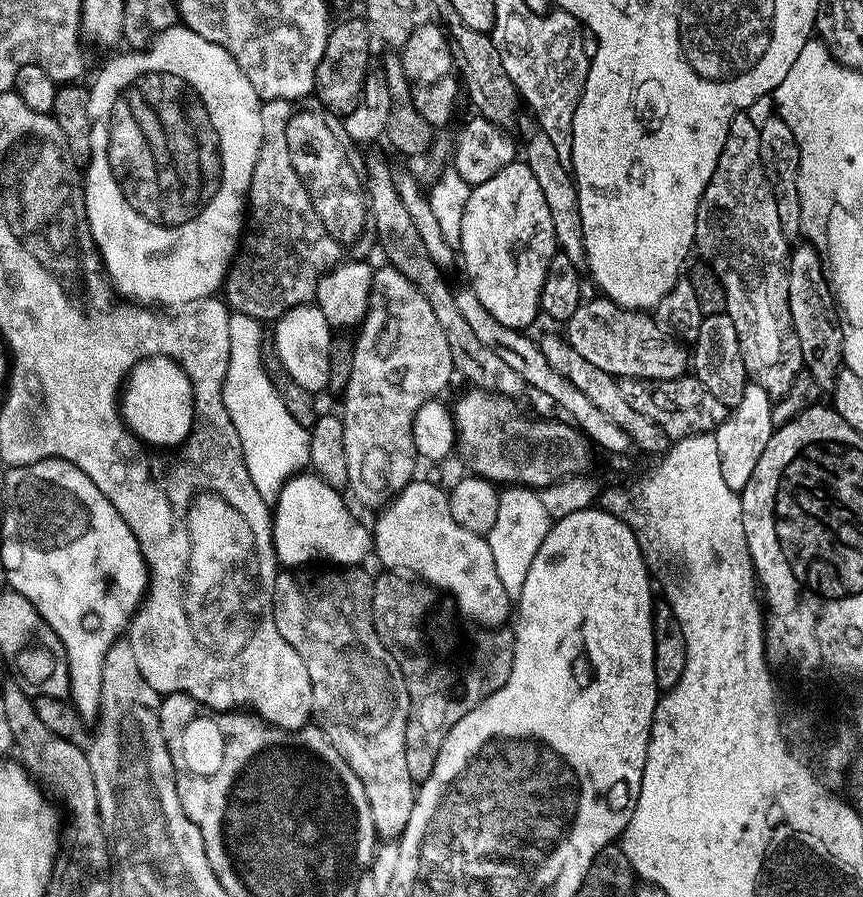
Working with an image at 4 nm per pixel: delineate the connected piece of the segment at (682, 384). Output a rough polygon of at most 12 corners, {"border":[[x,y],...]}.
{"border":[[692,374],[623,377],[626,402],[672,442],[730,411]]}

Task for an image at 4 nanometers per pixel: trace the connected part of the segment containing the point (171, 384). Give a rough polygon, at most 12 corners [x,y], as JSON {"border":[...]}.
{"border":[[171,356],[128,373],[120,414],[138,439],[175,450],[194,390]]}

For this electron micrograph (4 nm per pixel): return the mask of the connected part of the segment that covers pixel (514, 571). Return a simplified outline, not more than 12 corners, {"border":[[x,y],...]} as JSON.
{"border":[[537,491],[500,492],[486,537],[498,578],[519,601],[552,525]]}

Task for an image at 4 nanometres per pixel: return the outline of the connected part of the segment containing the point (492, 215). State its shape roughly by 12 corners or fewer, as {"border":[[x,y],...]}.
{"border":[[528,164],[469,191],[458,256],[490,318],[528,330],[557,251]]}

